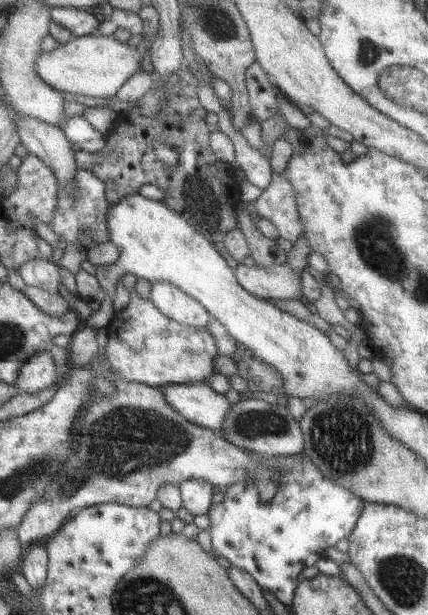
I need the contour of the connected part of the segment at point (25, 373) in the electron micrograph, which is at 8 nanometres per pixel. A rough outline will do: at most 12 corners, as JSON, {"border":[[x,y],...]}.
{"border":[[48,349],[22,365],[16,387],[38,393],[58,384]]}

